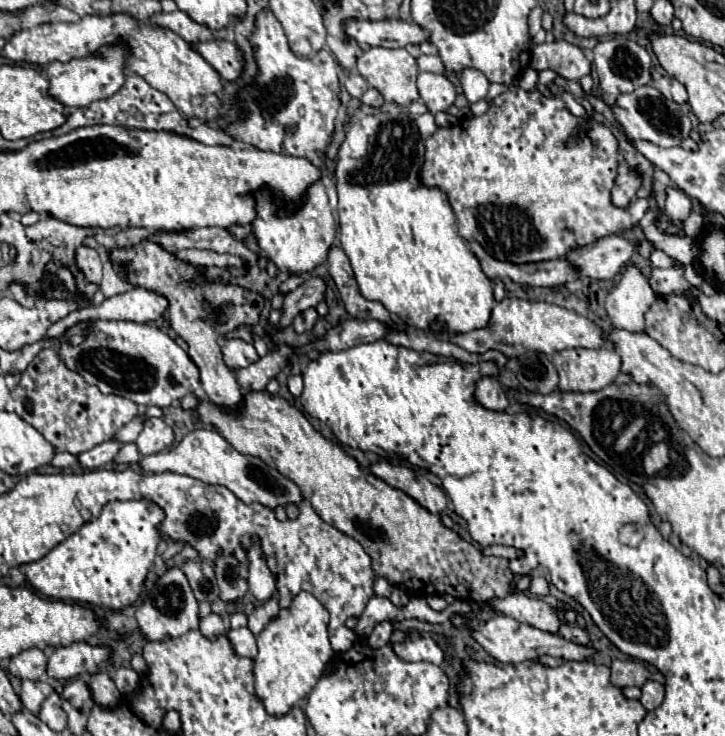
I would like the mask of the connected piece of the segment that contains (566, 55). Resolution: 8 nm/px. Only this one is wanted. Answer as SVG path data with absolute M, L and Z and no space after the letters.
M554 40L550 44L544 42L534 46L530 56L530 66L534 70L550 68L568 80L580 80L582 76L590 74L590 62L584 56L584 52L578 46L568 44L564 40Z

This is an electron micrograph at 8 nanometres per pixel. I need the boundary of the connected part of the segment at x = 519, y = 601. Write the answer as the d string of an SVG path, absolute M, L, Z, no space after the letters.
M512 592L504 600L490 602L490 606L494 606L494 610L498 610L518 622L526 622L544 632L556 634L558 626L561 624L556 610L548 602L544 602L540 598L528 598L522 592Z

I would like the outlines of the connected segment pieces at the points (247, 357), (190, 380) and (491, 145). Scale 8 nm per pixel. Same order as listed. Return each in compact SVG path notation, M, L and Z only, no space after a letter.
M230 338L222 342L222 354L224 354L224 362L230 370L240 370L250 366L252 362L258 360L258 354L254 350L252 344L240 340L240 338Z
M96 320L80 344L72 346L68 342L58 342L56 352L72 372L78 372L90 386L98 386L102 394L118 394L140 406L170 406L172 400L180 400L194 390L194 382L198 382L198 368L190 362L190 356L172 338L150 324Z
M512 84L506 92L490 100L486 114L460 120L450 128L438 128L426 140L422 182L426 186L438 186L448 194L464 240L480 242L496 260L530 264L564 258L574 248L626 232L642 220L650 208L648 198L636 198L626 208L612 204L610 190L614 186L616 168L618 140L612 132L610 152L598 152L588 132L582 128L582 120L572 116L560 98L548 98L540 90L526 92L518 84Z

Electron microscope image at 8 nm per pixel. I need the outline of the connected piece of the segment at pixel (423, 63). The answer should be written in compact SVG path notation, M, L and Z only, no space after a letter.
M422 54L416 62L418 62L418 70L420 70L420 72L438 72L438 74L440 74L440 72L444 70L442 60L440 60L438 56L424 56L424 54Z

